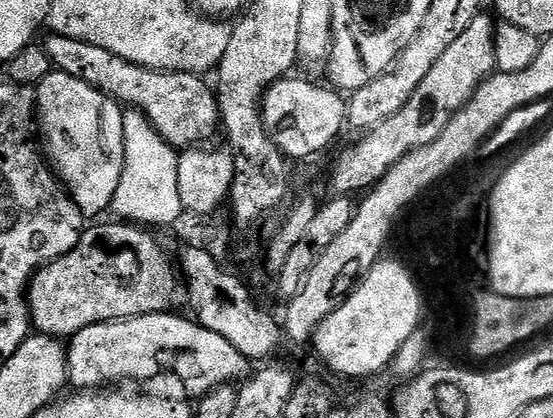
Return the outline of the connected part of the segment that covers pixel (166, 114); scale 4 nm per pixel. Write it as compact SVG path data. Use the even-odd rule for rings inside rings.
M49 33L44 36L44 39L45 52L50 64L56 70L87 81L87 85L99 89L104 95L117 100L126 108L142 111L149 118L150 125L161 134L163 141L170 143L174 149L188 149L204 144L209 141L205 139L211 138L216 131L218 134L221 114L217 108L217 96L214 88L210 84L208 87L202 76L188 75L185 71L152 71L146 67L123 61L123 57L115 57L115 53L107 53L107 49L99 49L99 45L84 43L75 37L63 37Z

